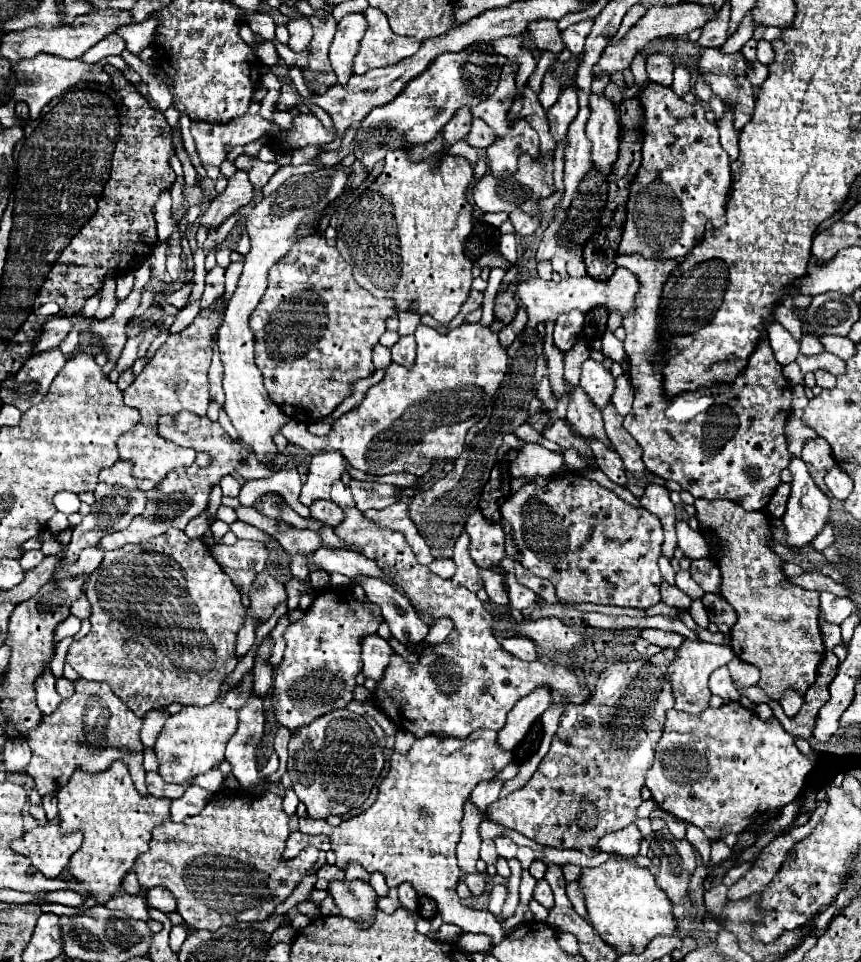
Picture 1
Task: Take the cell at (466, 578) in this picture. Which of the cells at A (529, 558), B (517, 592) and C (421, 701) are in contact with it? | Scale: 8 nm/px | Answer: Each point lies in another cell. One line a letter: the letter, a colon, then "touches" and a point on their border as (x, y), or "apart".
A: apart
B: apart
C: touches (461, 586)

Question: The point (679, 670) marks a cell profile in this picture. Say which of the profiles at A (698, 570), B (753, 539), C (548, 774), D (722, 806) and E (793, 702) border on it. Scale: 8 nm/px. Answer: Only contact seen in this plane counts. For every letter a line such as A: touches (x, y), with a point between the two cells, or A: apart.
A: apart
B: touches (733, 651)
C: touches (668, 678)
D: touches (690, 713)
E: apart

